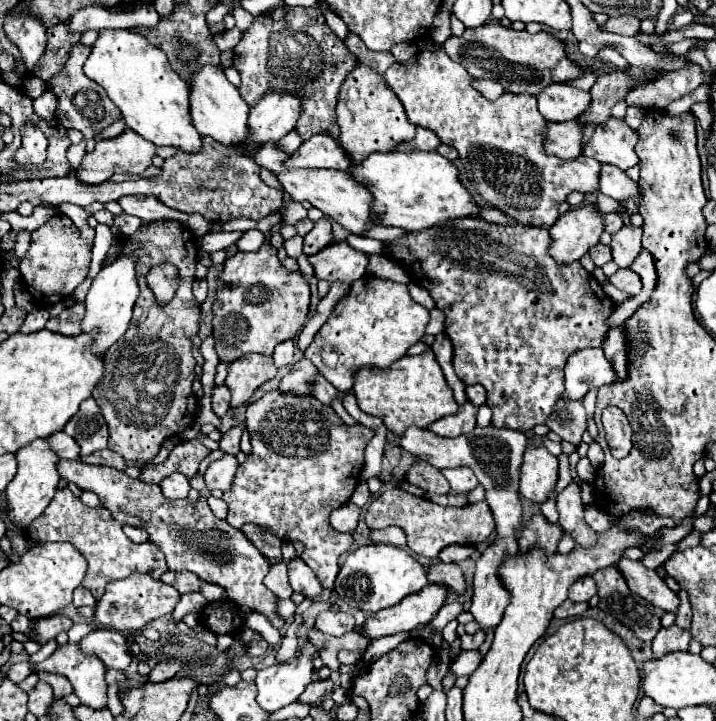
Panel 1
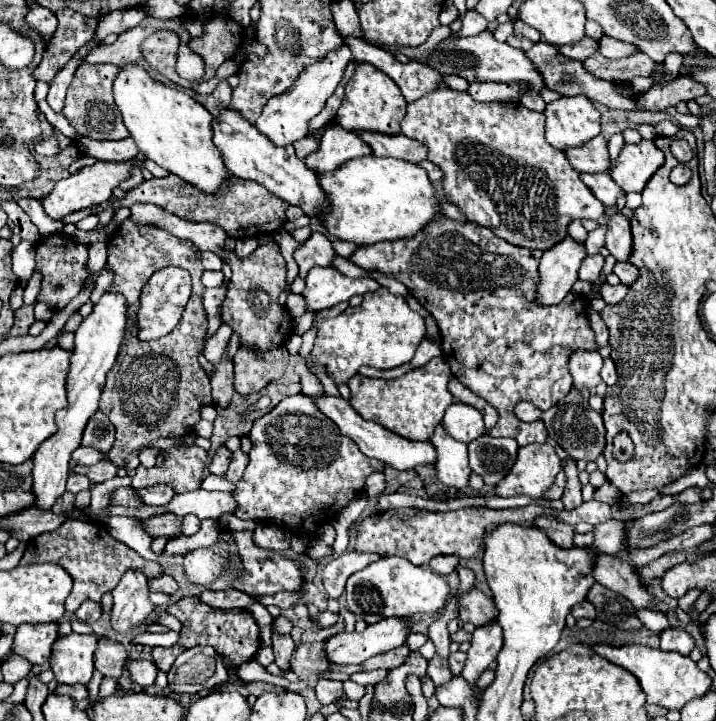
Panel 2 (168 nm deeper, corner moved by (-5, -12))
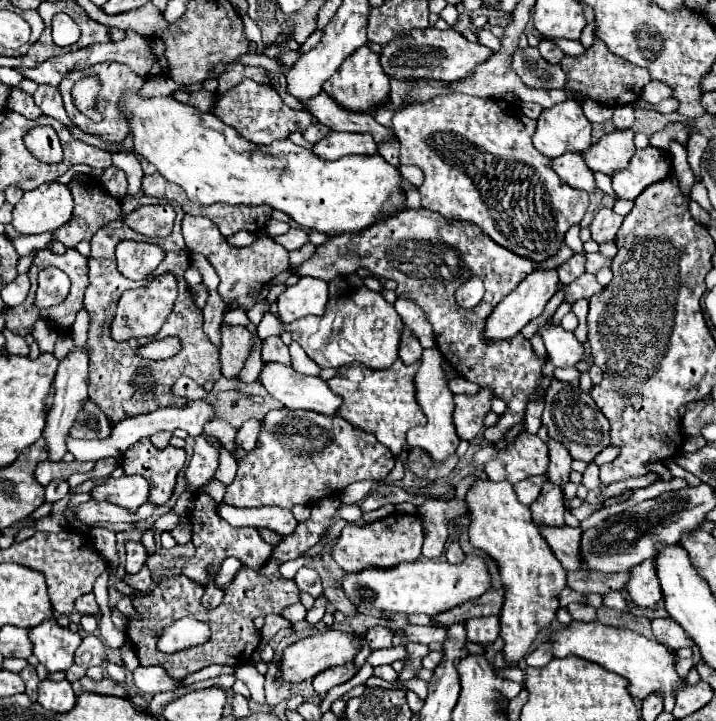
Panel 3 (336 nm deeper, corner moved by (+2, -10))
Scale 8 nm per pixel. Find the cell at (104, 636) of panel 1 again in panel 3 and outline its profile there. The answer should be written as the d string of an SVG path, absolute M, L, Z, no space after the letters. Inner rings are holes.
M137 666L137 670L133 672L133 682L145 694L157 694L173 690L177 686L177 680L167 676L161 666Z

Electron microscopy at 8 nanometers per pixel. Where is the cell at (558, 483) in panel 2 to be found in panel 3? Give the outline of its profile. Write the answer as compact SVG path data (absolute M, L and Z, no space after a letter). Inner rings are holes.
M531 476L531 478L527 478L527 480L521 480L521 482L517 482L513 488L515 488L515 494L517 494L517 498L525 504L525 506L531 506L535 500L537 500L537 496L541 494L541 488L543 488L543 484L549 480L549 476Z

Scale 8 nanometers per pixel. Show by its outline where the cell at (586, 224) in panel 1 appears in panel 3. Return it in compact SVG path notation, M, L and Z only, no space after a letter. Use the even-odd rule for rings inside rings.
M537 266L509 296L505 296L497 308L493 310L493 314L487 320L487 328L485 328L485 336L489 340L503 340L503 338L513 338L515 334L519 334L523 330L523 326L537 318L545 304L549 302L549 298L559 290L559 278L557 278L557 268L553 270L545 270L541 266Z

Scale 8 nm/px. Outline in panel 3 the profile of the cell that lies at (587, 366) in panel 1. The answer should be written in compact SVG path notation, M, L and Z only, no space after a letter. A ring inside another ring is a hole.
M547 322L539 328L539 334L543 336L547 356L555 368L575 368L583 360L585 348L573 332L567 332L561 326L551 326L551 322Z

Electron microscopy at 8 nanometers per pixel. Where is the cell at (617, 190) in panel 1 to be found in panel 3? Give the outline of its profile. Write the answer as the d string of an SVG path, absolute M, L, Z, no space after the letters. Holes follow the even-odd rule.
M569 152L563 154L559 158L553 158L551 162L553 170L557 172L557 176L567 182L569 186L577 188L577 190L585 190L587 194L593 194L597 190L595 186L595 176L593 172L585 166L583 156L577 152Z

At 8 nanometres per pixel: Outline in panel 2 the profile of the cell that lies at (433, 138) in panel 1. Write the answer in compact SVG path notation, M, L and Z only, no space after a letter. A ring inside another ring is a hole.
M356 132L366 144L370 144L372 152L376 156L390 156L390 158L400 158L406 162L422 162L426 158L426 148L424 144L406 138L404 134L380 134L380 132Z

